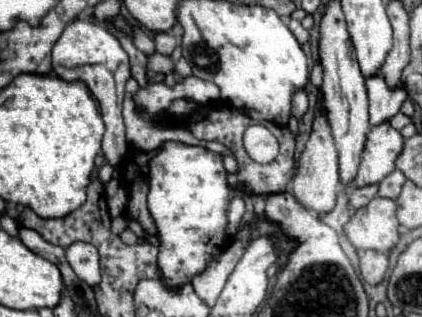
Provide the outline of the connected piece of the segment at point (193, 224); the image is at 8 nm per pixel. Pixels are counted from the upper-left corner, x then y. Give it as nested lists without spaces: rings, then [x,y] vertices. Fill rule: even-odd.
[[[166,142],[162,152],[150,160],[150,192],[148,192],[148,208],[158,226],[160,238],[160,272],[164,274],[164,282],[168,286],[180,286],[188,282],[192,276],[200,274],[208,260],[214,254],[220,254],[224,246],[228,246],[226,238],[226,210],[228,210],[230,188],[226,182],[226,170],[222,166],[222,158],[214,152],[208,152],[198,146],[186,146],[182,142]]]

